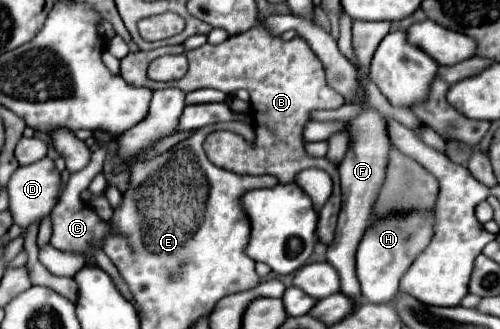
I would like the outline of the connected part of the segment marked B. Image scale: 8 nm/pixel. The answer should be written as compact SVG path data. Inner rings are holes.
M256 25L254 29L228 37L220 45L202 45L198 49L186 49L184 45L172 45L172 47L162 47L154 51L138 51L130 53L120 61L120 71L122 79L128 85L134 87L146 87L146 89L162 89L162 87L178 87L184 93L212 87L218 89L226 95L236 93L238 89L246 89L250 93L250 103L252 111L256 115L254 123L254 141L246 141L242 135L236 135L232 131L216 131L210 133L204 141L204 151L208 159L228 171L240 173L240 175L274 175L282 184L295 182L296 175L308 167L318 167L324 169L332 181L334 181L334 191L330 199L324 203L320 209L320 219L318 219L318 241L324 243L326 247L334 239L334 229L340 213L340 181L338 181L338 167L336 163L328 161L326 157L310 157L304 149L306 139L304 139L304 127L310 121L310 113L316 109L338 109L340 105L346 103L346 99L330 89L326 85L326 75L320 59L316 53L310 49L310 45L302 37L294 37L292 41L284 41L278 35L272 35L266 27ZM184 53L188 57L188 73L180 81L172 83L156 83L146 77L146 67L152 59L162 57L162 55L180 55Z

